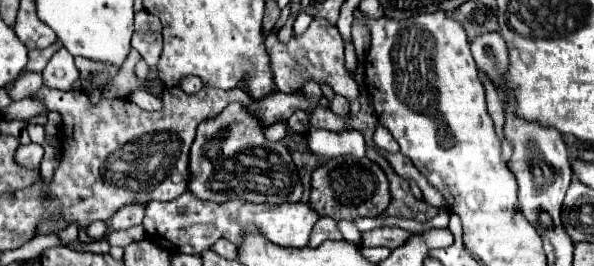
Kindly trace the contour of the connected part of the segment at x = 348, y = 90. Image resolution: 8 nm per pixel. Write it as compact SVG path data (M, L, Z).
M314 18L304 34L300 34L300 36L294 34L288 42L280 42L278 30L272 30L266 36L266 46L268 46L268 54L270 54L270 66L274 72L274 84L280 92L302 90L304 82L312 80L312 82L330 86L336 94L346 96L348 100L358 98L358 86L344 66L342 36L340 36L338 28L328 24L328 20Z

